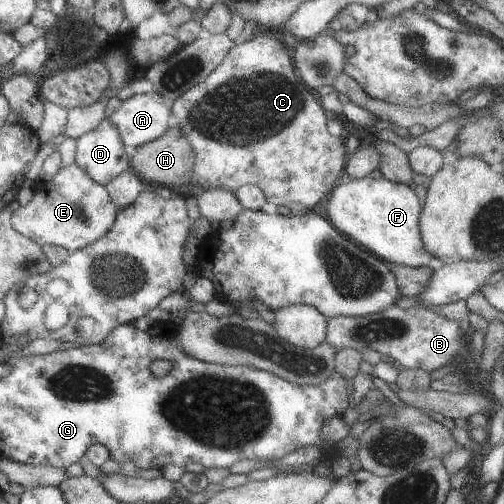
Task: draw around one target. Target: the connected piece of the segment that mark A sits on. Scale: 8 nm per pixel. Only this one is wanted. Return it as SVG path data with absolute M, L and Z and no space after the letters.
M156 91L132 95L111 116L125 153L131 157L139 146L162 136L173 124L171 102Z

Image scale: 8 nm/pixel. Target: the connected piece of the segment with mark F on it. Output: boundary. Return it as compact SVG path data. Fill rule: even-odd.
M364 178L340 181L327 196L326 216L344 236L387 263L402 266L434 265L425 249L419 231L422 200L413 186L387 178Z

